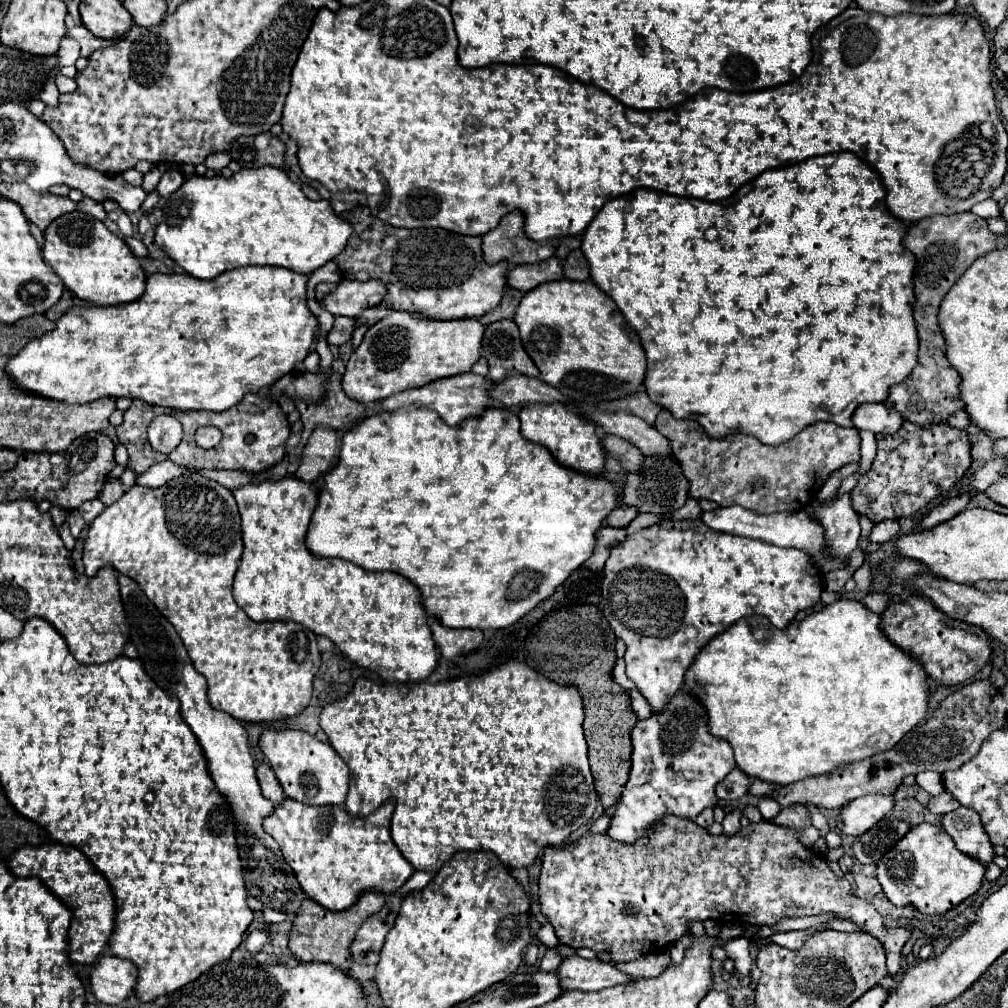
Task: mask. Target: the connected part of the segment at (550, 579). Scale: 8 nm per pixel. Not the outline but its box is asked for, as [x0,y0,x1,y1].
[306,408,620,628]

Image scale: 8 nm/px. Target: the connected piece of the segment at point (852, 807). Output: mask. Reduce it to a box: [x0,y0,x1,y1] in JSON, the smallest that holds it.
[836,794,894,836]

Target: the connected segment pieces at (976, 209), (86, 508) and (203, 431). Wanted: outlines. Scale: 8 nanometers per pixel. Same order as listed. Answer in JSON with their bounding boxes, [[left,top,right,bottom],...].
[[970,198,1000,218],[78,498,104,524],[196,426,220,448]]

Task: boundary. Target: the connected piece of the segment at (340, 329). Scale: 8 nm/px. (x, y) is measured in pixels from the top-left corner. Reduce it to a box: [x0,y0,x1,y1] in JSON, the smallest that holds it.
[328,316,356,346]

